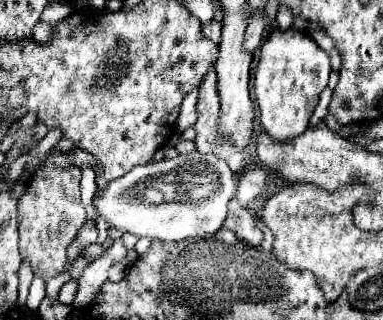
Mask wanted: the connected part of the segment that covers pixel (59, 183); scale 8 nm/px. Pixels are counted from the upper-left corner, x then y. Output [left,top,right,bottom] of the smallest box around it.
[19,151,85,279]

